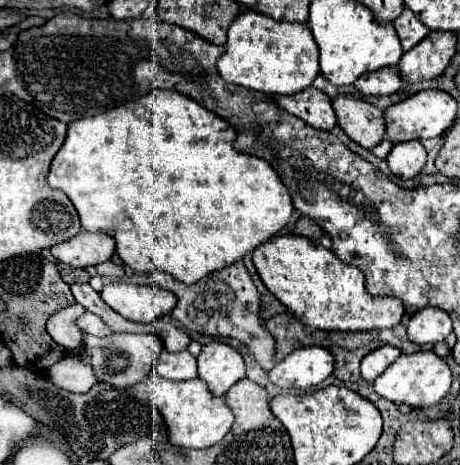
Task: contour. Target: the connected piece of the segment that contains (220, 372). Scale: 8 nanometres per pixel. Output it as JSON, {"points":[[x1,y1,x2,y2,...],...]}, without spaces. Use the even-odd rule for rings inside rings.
{"points":[[210,342,198,354,198,376,216,396,226,394,232,384,244,378,244,372,242,354,224,342]]}

